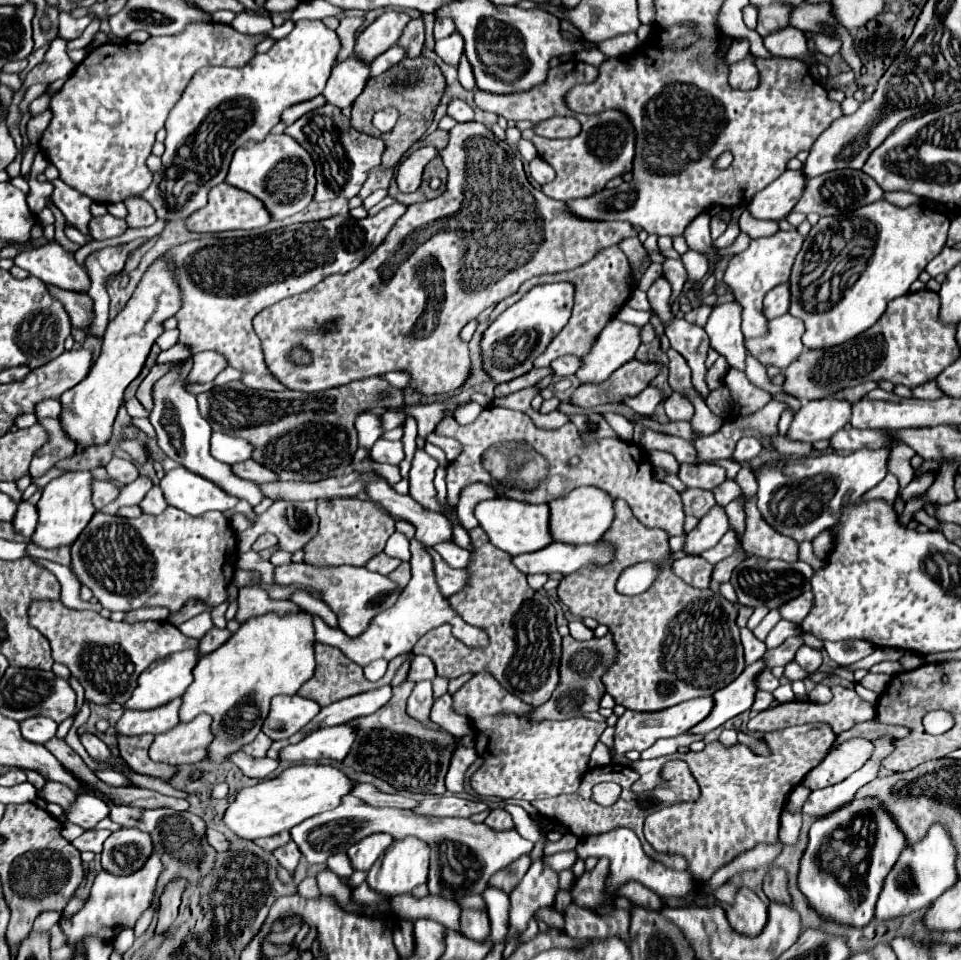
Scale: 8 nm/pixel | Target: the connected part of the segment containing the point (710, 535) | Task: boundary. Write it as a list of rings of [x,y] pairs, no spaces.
[[[721,505],[711,507],[711,511],[699,519],[697,527],[687,533],[685,539],[685,553],[689,555],[699,555],[701,551],[713,547],[715,543],[719,543],[719,539],[731,529],[729,525],[729,517],[725,513],[725,509]]]

